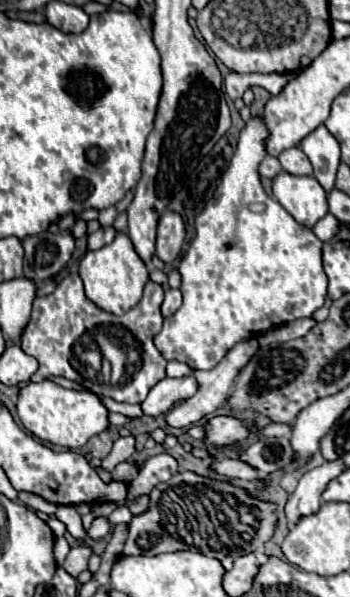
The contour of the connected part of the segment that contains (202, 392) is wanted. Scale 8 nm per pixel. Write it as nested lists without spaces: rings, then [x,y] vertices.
[[[250,338],[250,340],[246,340],[246,342],[236,344],[236,346],[224,356],[224,360],[222,360],[216,368],[212,368],[212,370],[196,370],[194,376],[196,376],[196,380],[198,380],[198,384],[200,384],[198,392],[196,392],[192,398],[180,402],[176,408],[172,408],[172,410],[168,412],[168,416],[166,416],[168,424],[174,426],[174,428],[186,428],[186,426],[198,422],[200,418],[204,418],[204,416],[216,412],[216,410],[228,400],[230,388],[232,388],[232,384],[234,384],[236,374],[246,366],[246,362],[252,358],[252,354],[254,354],[256,350],[258,350],[258,340],[256,340],[256,338]]]

